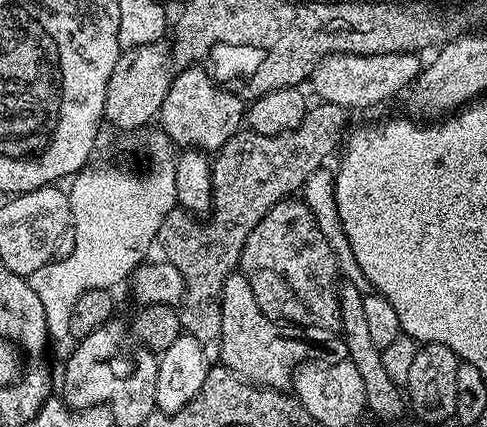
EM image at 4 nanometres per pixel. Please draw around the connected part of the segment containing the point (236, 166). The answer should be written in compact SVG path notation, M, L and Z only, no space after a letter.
M317 101L309 105L306 116L298 128L290 132L282 132L278 136L262 136L254 131L244 128L222 148L215 151L212 163L212 208L210 213L201 220L197 215L190 214L186 210L174 209L162 220L162 228L158 228L158 250L178 272L182 272L184 281L184 300L180 303L180 329L183 333L194 336L198 344L202 344L205 352L216 352L220 348L220 337L222 336L222 308L220 297L222 296L222 284L231 274L237 273L242 256L242 248L246 244L246 236L254 232L254 224L266 216L268 209L283 198L295 195L303 187L310 172L321 169L324 162L332 154L332 149L341 143L342 135L345 133L344 125L350 118L349 111L338 104Z

